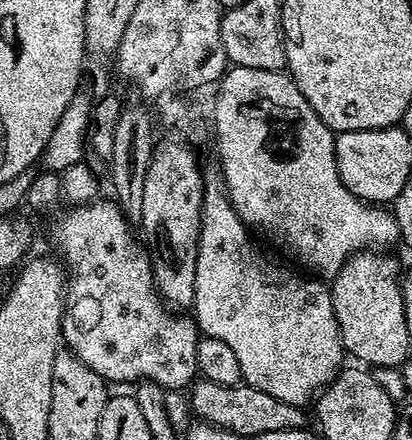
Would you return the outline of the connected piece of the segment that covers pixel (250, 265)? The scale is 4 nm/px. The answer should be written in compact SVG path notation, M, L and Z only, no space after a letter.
M205 185L196 261L196 324L203 337L221 338L230 344L247 385L286 404L304 408L335 380L345 365L346 351L340 339L340 325L334 316L332 291L315 277L295 274L284 266L268 266L267 260L256 251L251 237L253 235L234 212L223 189L219 185Z

